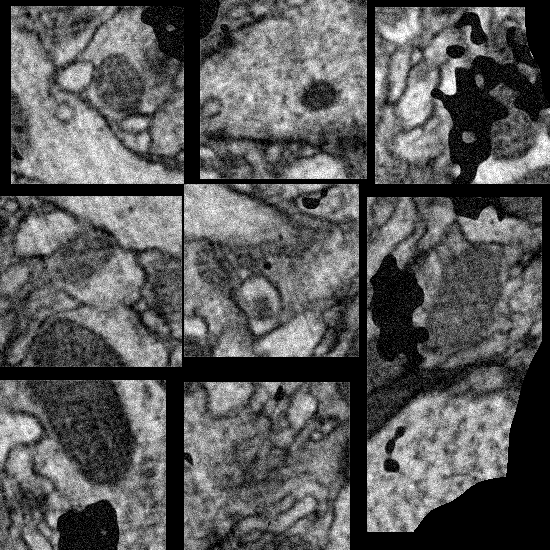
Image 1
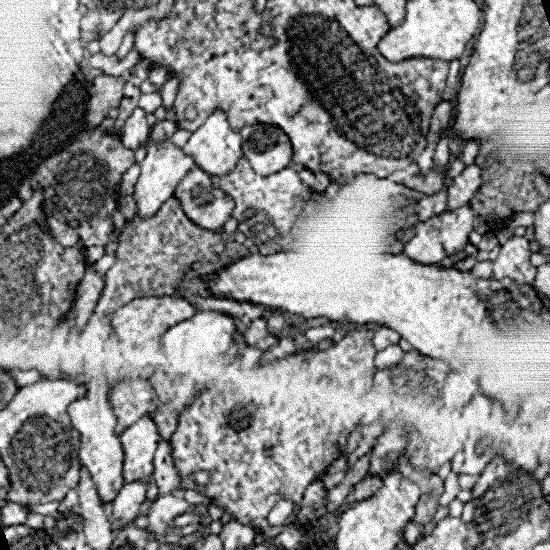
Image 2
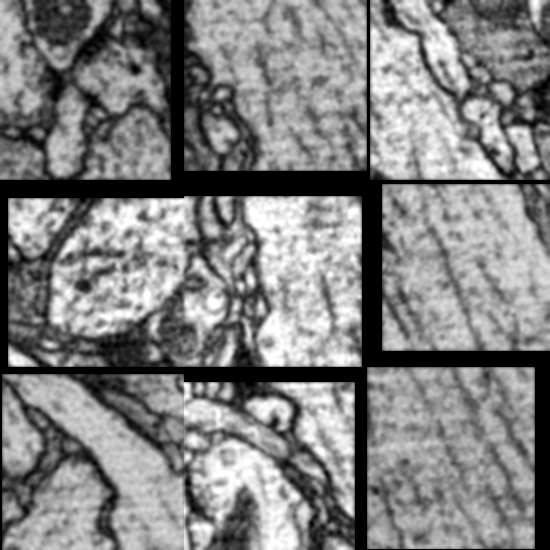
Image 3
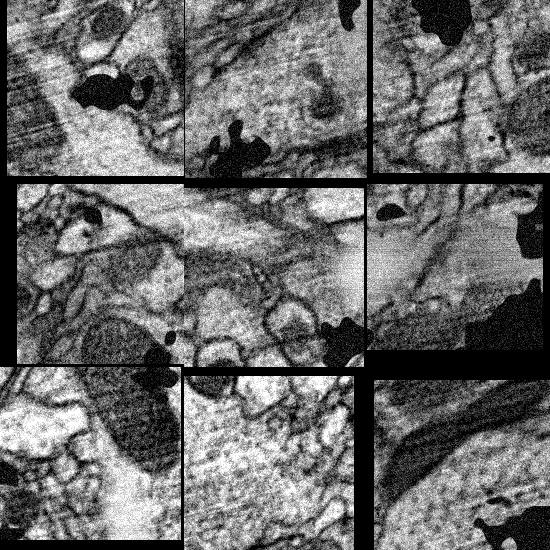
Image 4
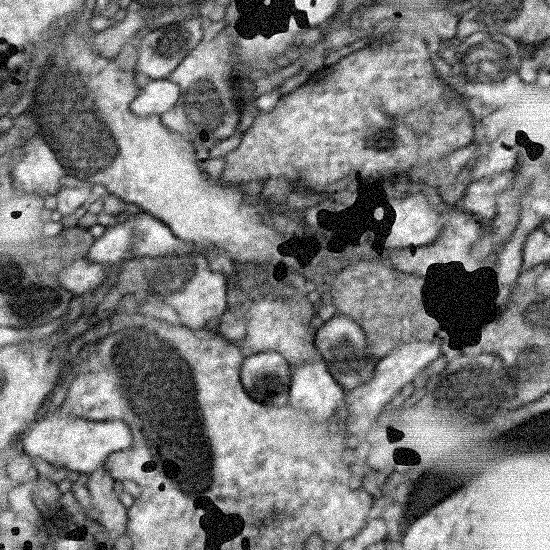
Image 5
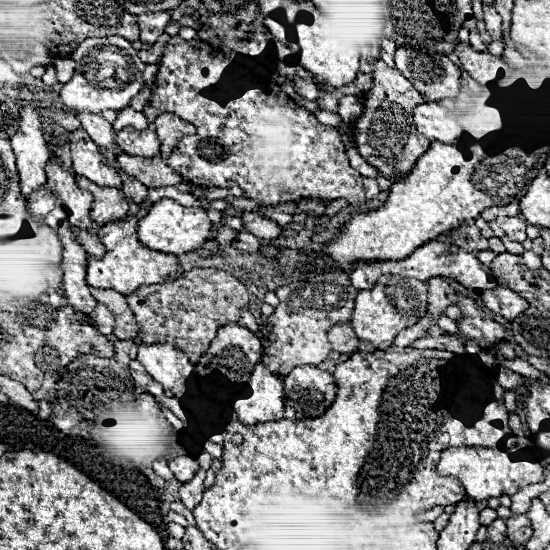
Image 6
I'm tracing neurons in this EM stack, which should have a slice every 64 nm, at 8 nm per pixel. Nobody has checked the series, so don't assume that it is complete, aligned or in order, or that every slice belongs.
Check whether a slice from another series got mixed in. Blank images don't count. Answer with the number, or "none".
3

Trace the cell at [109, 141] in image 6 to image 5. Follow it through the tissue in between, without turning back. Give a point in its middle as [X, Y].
[502, 119]

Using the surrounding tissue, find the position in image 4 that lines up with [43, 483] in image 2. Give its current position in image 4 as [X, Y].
[545, 88]

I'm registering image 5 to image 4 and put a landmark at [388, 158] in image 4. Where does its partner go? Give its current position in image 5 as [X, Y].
[441, 203]

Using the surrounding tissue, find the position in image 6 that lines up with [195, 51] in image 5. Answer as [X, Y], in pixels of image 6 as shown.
[398, 71]

